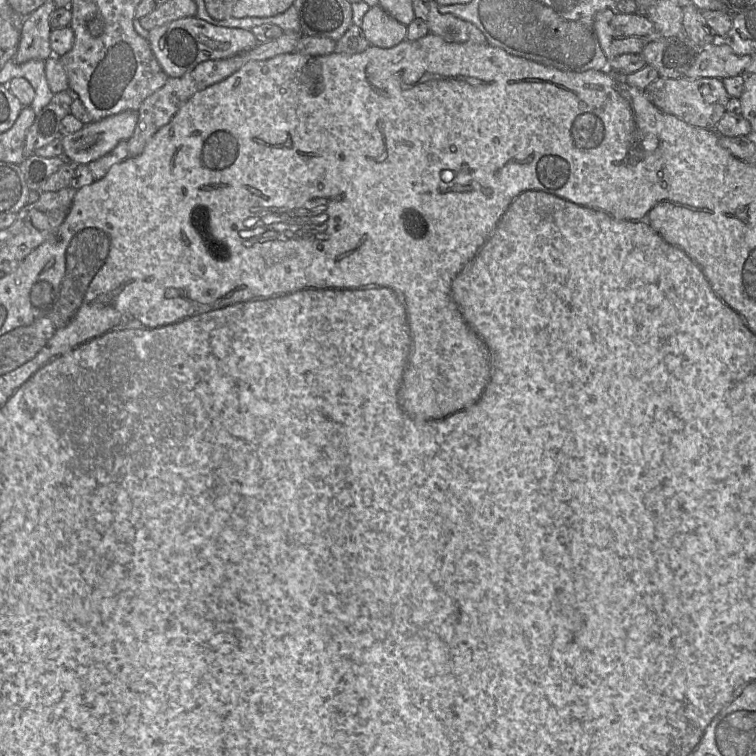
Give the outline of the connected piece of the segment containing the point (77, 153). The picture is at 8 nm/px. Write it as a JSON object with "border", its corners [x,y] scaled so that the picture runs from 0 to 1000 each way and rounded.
{"border":[[[171,146],[153,152],[139,155],[128,161],[111,164],[104,173],[83,177],[81,189],[83,208],[98,217],[118,217],[148,200],[157,188],[167,187],[177,176],[183,160],[183,147]]]}

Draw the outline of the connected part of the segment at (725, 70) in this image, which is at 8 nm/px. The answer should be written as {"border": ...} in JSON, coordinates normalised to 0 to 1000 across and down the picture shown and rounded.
{"border":[[[950,53],[925,65],[925,70],[906,97],[906,102],[911,104],[967,103],[984,98],[993,79],[995,74],[975,73],[963,60]]]}

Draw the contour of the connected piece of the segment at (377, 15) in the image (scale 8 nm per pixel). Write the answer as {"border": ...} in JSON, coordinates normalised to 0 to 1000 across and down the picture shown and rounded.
{"border":[[[501,7],[489,8],[478,34],[491,60],[517,63],[537,52],[538,34],[513,19]]]}

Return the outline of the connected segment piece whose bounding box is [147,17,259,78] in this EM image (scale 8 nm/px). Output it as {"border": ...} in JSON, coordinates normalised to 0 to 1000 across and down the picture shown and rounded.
{"border":[[[243,22],[200,38],[194,54],[222,102],[235,103],[266,82],[308,75],[343,57],[332,40],[284,34],[261,22]]]}

